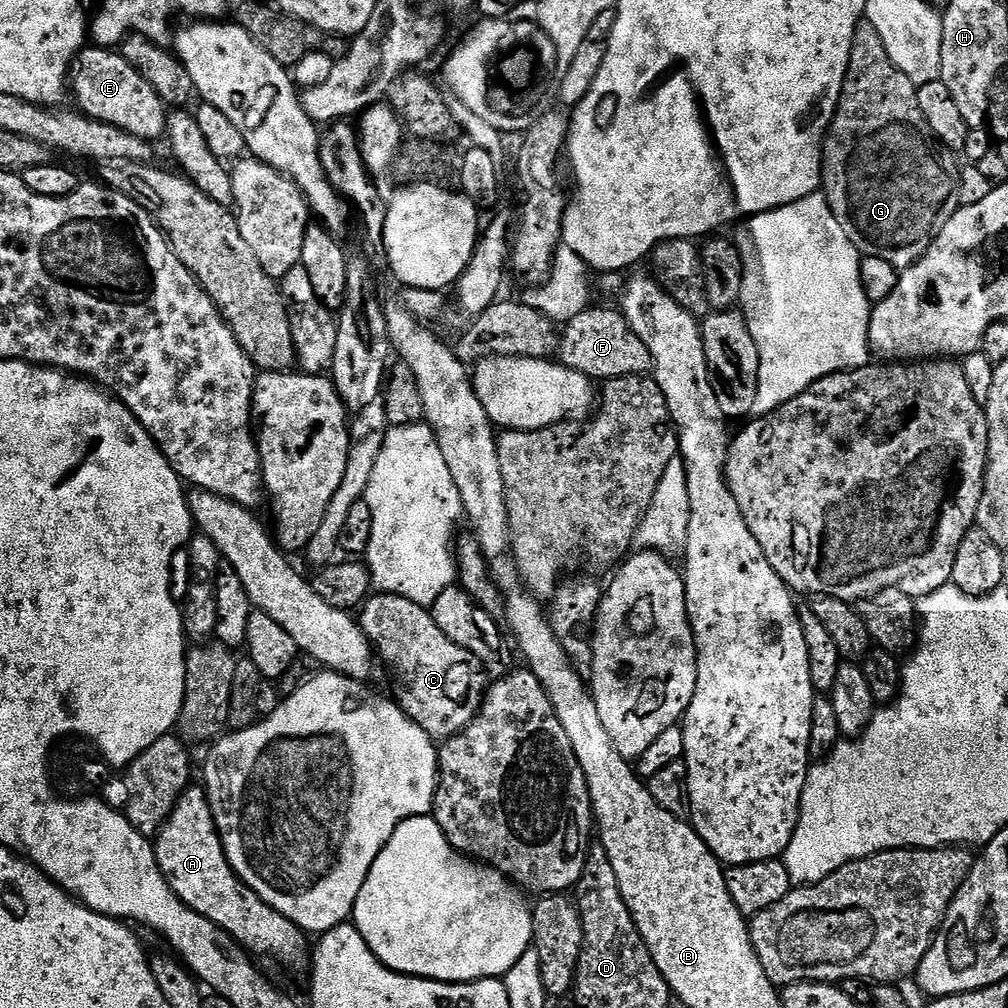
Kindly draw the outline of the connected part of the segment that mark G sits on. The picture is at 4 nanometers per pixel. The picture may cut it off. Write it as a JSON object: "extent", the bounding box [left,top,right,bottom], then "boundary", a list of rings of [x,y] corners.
{"extent":[822,18,961,269],"boundary":[[[867,18],[854,30],[850,62],[842,86],[840,101],[824,138],[824,170],[822,191],[828,200],[838,226],[846,230],[846,238],[864,256],[885,259],[896,269],[909,268],[930,250],[930,246],[942,234],[946,222],[961,208],[959,180],[961,165],[926,126],[922,110],[918,106],[918,85],[910,82],[886,54],[886,45],[878,30]]]}

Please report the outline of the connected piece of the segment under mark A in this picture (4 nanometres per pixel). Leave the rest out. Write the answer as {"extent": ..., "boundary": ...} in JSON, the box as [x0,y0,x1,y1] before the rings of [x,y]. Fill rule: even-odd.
{"extent":[154,786,309,972],"boundary":[[[190,786],[180,795],[170,818],[155,837],[154,847],[156,861],[166,882],[185,906],[217,924],[249,953],[257,957],[273,956],[282,967],[293,968],[296,972],[309,971],[309,937],[303,928],[290,922],[290,918],[262,902],[262,898],[238,878],[224,853],[208,794],[203,787]]]}

